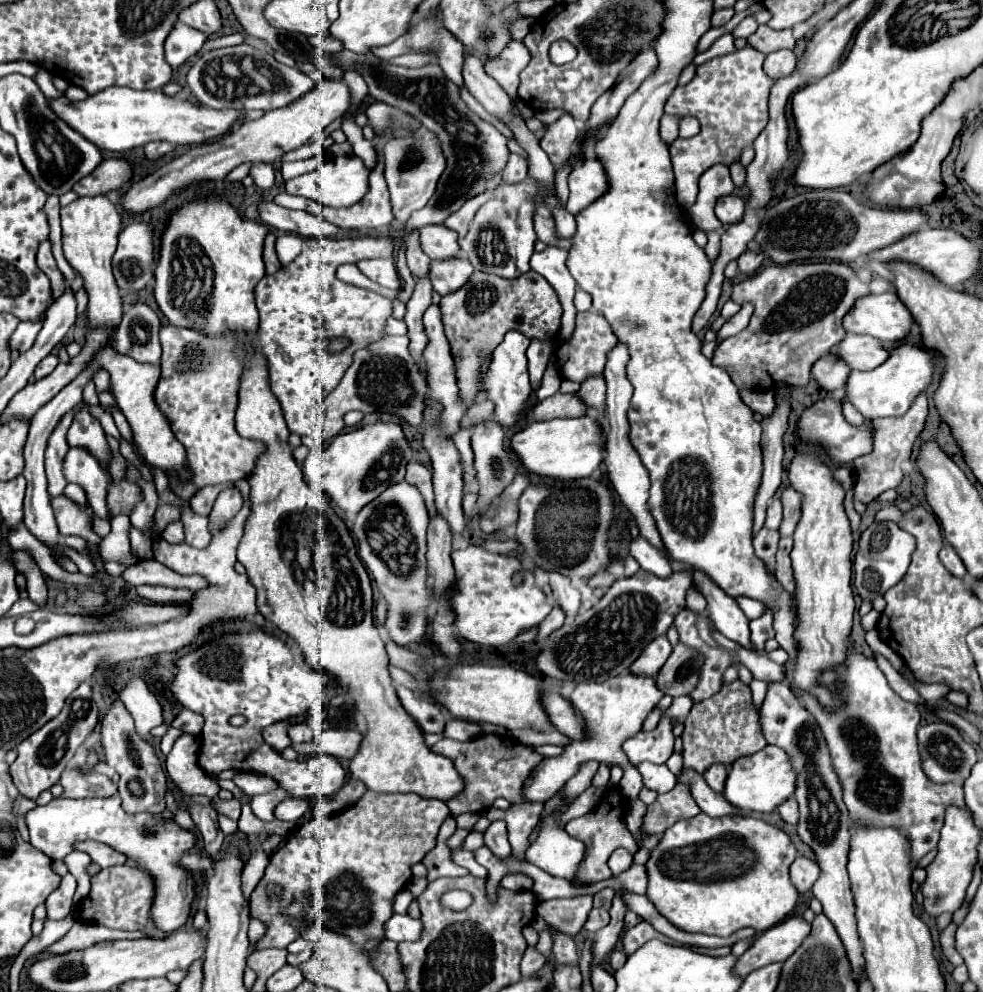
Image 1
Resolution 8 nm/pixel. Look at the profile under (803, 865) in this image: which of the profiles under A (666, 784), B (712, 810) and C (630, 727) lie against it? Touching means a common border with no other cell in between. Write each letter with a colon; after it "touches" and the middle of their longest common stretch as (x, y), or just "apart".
A: apart
B: apart
C: apart

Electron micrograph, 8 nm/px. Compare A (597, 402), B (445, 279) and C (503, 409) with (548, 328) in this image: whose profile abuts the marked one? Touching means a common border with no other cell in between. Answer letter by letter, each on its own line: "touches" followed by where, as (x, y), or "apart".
A: apart
B: touches (461, 286)
C: touches (504, 337)

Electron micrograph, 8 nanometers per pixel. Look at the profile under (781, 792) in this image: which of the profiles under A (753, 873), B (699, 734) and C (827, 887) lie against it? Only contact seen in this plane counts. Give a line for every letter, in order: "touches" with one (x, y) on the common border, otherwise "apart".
A: touches (750, 814)
B: touches (747, 754)
C: touches (791, 763)

